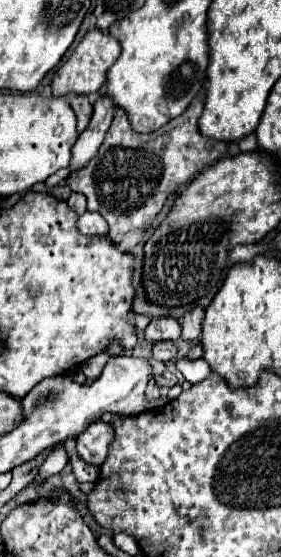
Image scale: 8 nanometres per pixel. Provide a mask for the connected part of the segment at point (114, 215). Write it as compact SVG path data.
M194 98L184 114L170 120L160 130L138 134L130 128L126 112L118 108L98 154L84 170L68 176L72 192L86 196L88 212L104 216L114 242L120 242L122 234L128 234L130 230L146 230L178 186L188 184L202 168L208 168L226 156L226 142L214 142L200 134L198 118L202 110L202 98Z

